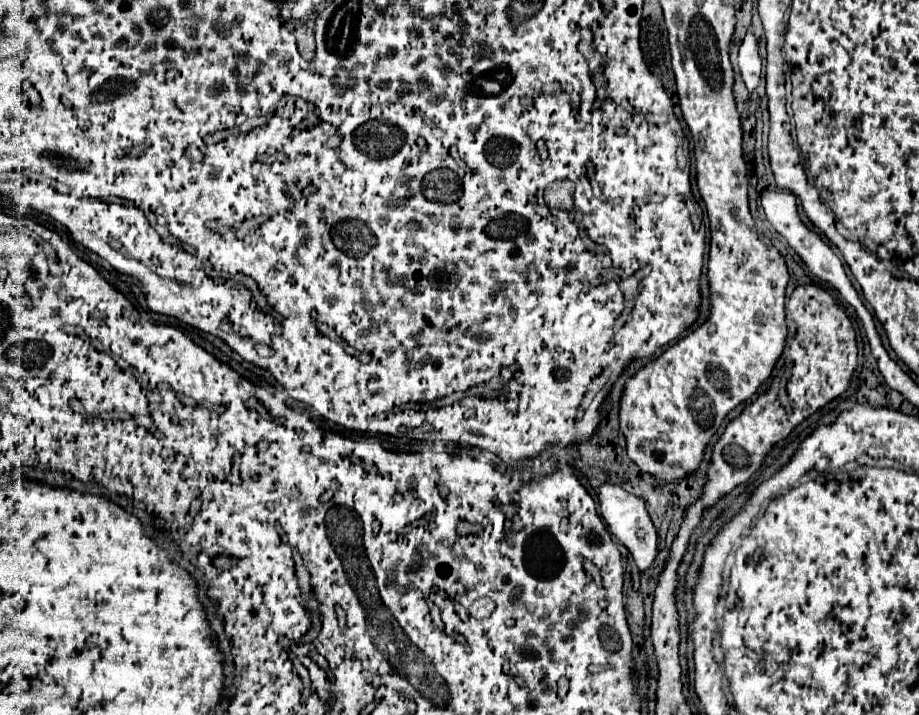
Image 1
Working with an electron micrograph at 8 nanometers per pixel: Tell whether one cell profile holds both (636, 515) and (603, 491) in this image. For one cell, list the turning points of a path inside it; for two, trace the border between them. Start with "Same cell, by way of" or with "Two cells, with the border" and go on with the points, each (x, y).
Same cell, by way of (627, 507)

